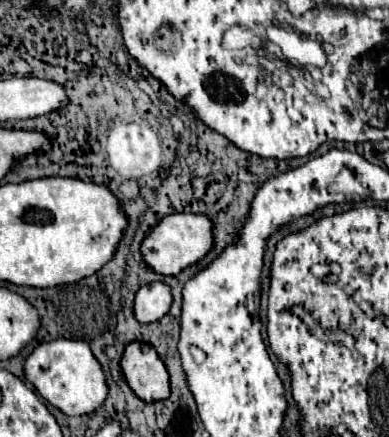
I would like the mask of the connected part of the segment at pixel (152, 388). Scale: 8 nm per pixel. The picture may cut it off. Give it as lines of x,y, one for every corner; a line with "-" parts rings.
127,344
121,358
121,372
137,398
155,402
169,396
167,370
151,344

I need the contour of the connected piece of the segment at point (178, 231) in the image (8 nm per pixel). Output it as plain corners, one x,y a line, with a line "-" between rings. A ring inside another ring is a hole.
181,212
181,214
169,214
161,218
141,242
139,250
143,256
143,264
157,274
179,274
183,268
195,264
211,250
213,244
211,228
213,228
211,220
201,214

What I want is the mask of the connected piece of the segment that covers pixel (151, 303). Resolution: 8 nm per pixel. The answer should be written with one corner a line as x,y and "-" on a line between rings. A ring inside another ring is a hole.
163,282
145,284
135,294
133,314
139,324
149,324
167,314
171,306
171,290

